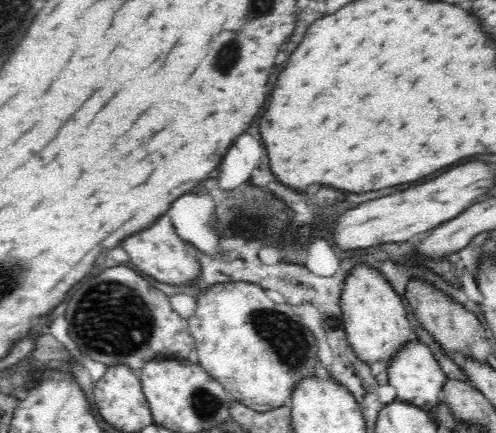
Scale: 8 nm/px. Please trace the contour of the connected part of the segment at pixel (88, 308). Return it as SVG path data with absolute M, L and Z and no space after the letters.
M126 266L104 268L98 276L82 280L74 288L74 292L68 300L66 320L70 326L72 340L92 360L107 366L113 363L130 363L136 370L140 370L154 356L170 356L170 354L174 354L174 356L187 354L190 359L196 359L193 357L195 355L195 341L192 338L187 319L182 318L172 309L172 305L170 305L164 292L160 292L154 284L150 284L146 278L142 278L138 272L134 272L132 268Z

